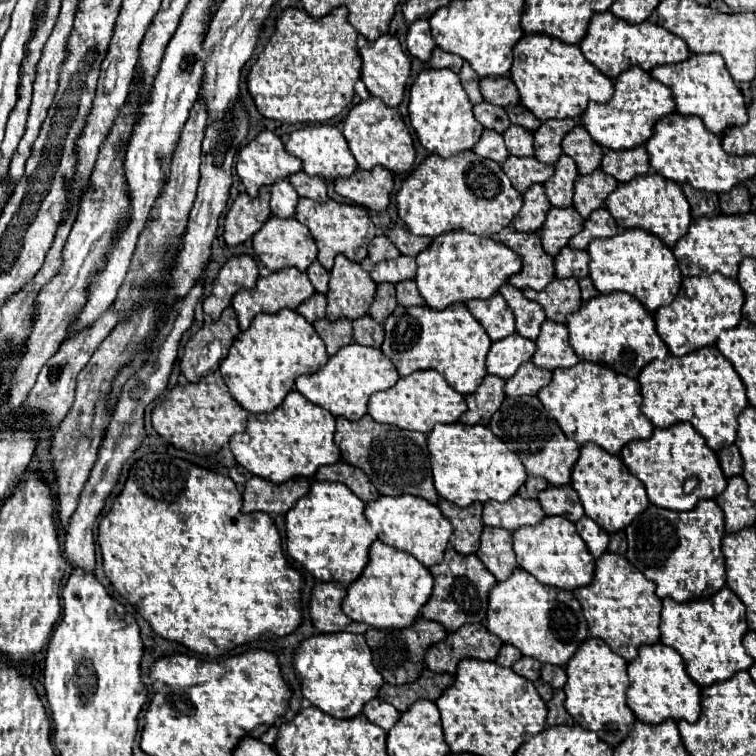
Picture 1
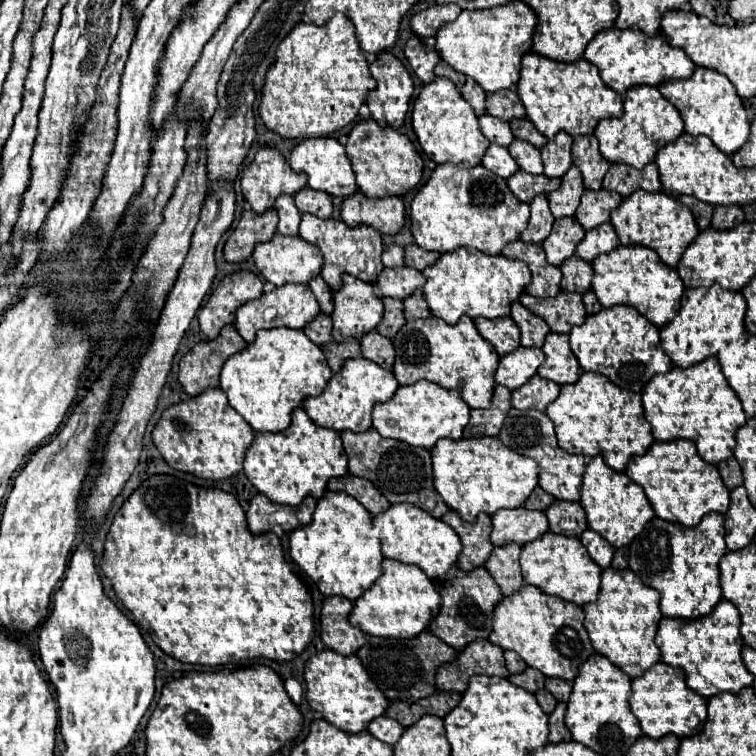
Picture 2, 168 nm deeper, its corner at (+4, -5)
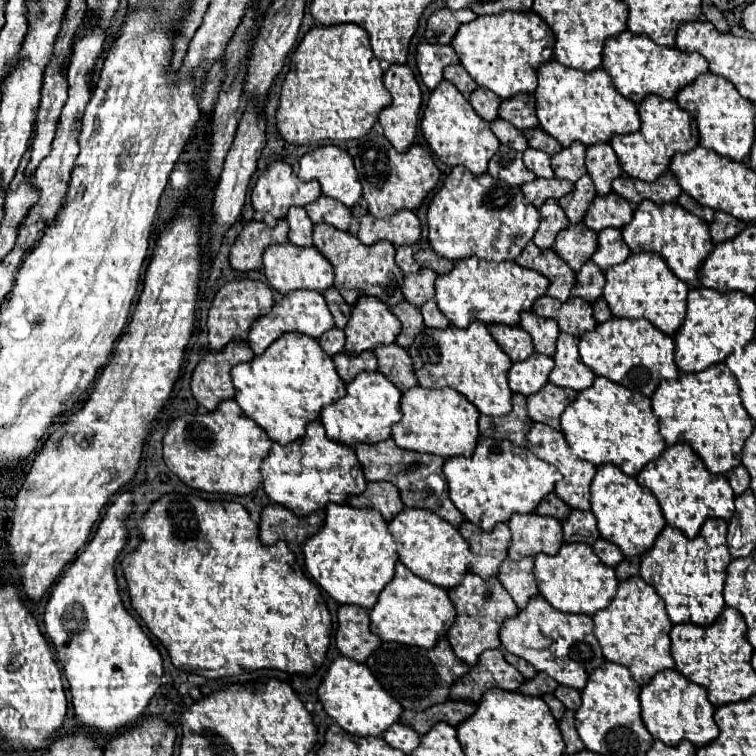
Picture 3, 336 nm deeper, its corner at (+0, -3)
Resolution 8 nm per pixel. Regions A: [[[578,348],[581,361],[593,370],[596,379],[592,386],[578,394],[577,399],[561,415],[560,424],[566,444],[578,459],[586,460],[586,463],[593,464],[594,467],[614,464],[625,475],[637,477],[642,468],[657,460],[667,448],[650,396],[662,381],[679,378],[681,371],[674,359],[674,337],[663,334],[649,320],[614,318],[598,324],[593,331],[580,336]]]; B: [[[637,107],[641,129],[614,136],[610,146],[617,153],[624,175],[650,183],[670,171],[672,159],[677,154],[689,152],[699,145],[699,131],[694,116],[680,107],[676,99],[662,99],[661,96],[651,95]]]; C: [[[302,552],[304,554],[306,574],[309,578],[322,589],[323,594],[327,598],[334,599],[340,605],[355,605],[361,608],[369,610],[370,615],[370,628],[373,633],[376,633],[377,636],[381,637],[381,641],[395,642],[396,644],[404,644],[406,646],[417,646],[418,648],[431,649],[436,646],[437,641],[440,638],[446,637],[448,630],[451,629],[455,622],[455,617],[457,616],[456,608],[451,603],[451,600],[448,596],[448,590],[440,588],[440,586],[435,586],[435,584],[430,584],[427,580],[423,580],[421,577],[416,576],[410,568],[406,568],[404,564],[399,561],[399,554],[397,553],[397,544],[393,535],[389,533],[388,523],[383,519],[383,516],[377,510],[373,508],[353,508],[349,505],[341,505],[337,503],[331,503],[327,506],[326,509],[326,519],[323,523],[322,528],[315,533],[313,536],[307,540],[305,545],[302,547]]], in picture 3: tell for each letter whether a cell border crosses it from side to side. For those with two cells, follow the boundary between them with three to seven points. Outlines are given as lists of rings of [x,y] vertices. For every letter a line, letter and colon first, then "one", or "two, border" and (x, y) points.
A: two, border (596, 377), (606, 377), (649, 397)
B: one
C: two, border (398, 560), (395, 563), (391, 579), (378, 594), (370, 611)

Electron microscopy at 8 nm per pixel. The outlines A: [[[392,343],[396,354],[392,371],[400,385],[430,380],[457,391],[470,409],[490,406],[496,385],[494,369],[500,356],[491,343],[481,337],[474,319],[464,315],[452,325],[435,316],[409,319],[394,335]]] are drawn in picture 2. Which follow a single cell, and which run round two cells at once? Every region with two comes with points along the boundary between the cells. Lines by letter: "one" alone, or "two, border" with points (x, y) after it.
A: one

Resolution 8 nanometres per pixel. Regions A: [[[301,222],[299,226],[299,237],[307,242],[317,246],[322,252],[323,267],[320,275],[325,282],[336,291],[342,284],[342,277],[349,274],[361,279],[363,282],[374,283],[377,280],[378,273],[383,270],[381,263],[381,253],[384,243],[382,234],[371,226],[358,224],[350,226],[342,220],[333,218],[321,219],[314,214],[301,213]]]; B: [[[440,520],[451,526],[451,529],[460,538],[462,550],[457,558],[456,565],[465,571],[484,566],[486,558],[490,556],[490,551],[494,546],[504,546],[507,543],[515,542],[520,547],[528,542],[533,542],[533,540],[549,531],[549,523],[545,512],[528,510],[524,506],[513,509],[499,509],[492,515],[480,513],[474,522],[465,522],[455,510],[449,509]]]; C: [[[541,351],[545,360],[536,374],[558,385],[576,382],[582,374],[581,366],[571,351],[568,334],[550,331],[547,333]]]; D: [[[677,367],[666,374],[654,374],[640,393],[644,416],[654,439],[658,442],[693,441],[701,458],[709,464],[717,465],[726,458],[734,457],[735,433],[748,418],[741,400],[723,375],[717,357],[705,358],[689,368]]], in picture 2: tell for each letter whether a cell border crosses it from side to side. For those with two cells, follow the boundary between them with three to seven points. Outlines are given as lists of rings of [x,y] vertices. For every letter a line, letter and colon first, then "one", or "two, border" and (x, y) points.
A: one
B: two, border (491, 515), (489, 539), (494, 545)
C: one
D: one

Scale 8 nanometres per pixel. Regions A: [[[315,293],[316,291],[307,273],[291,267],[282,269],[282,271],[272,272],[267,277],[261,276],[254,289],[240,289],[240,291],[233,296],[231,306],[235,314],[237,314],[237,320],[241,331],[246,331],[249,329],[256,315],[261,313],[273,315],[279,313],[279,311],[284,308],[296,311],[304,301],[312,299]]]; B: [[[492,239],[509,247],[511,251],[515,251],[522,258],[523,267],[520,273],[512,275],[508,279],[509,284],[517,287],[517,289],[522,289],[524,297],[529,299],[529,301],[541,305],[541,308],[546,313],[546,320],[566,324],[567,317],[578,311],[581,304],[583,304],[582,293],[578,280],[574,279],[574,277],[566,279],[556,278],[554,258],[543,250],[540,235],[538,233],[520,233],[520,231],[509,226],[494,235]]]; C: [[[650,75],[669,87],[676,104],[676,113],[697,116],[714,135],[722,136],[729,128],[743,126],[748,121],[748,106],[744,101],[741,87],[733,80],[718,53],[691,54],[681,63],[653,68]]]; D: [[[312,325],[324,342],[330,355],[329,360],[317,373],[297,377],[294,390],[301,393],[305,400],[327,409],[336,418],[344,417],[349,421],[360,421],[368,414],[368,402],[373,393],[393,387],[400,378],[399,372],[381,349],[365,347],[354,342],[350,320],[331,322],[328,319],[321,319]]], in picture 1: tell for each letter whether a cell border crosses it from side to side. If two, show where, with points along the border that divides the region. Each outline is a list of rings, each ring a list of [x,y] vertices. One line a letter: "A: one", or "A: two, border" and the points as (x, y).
A: one
B: two, border (555, 278), (541, 290), (534, 290), (529, 287), (522, 290)
C: one
D: two, border (354, 342), (341, 346), (330, 356)

